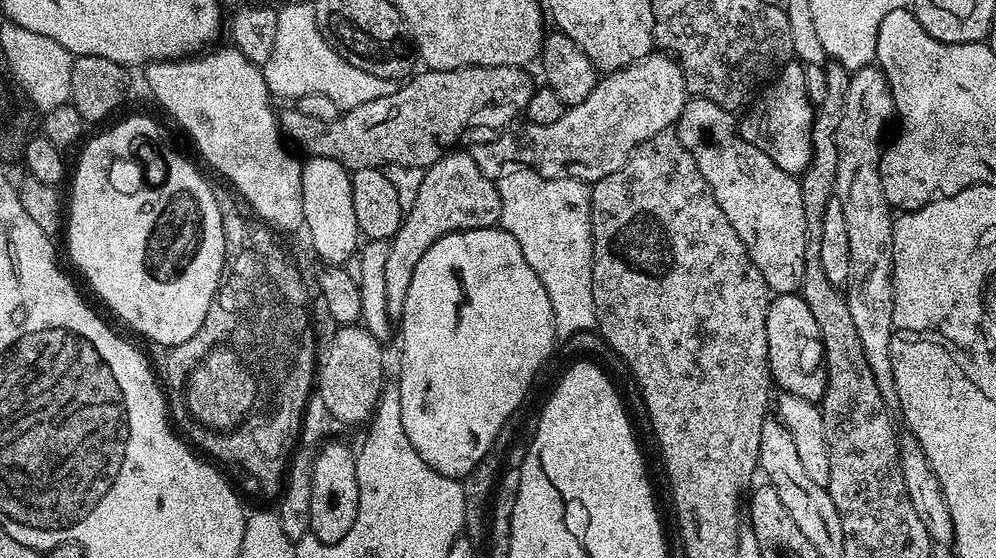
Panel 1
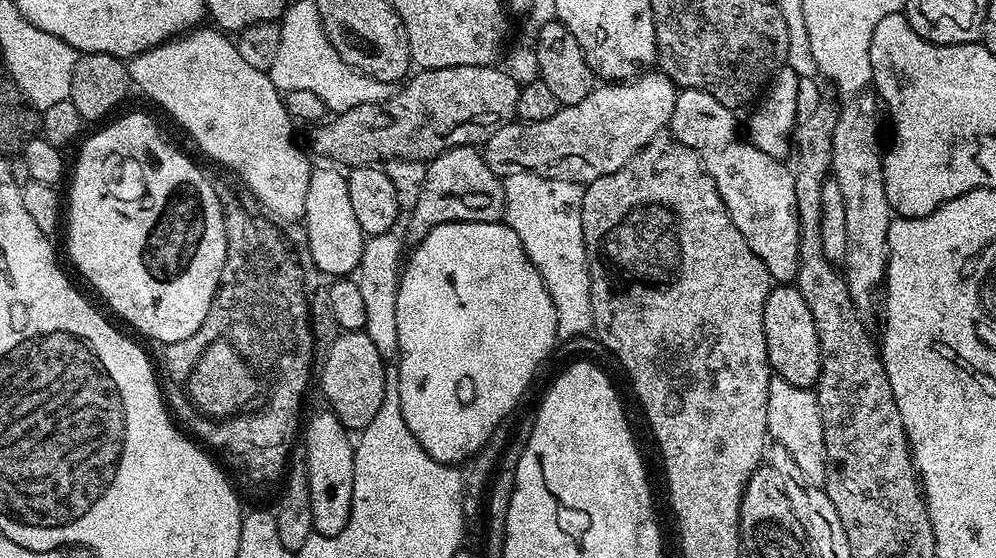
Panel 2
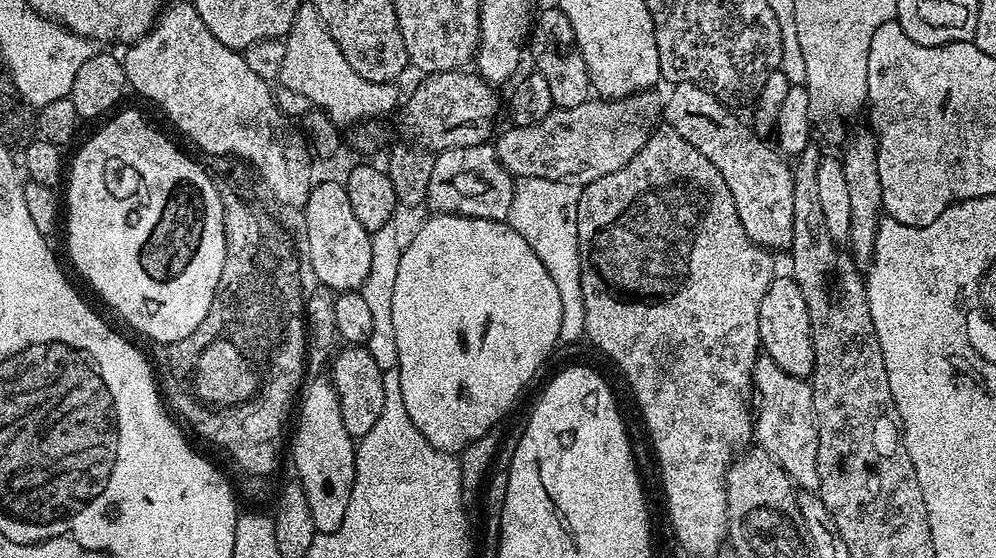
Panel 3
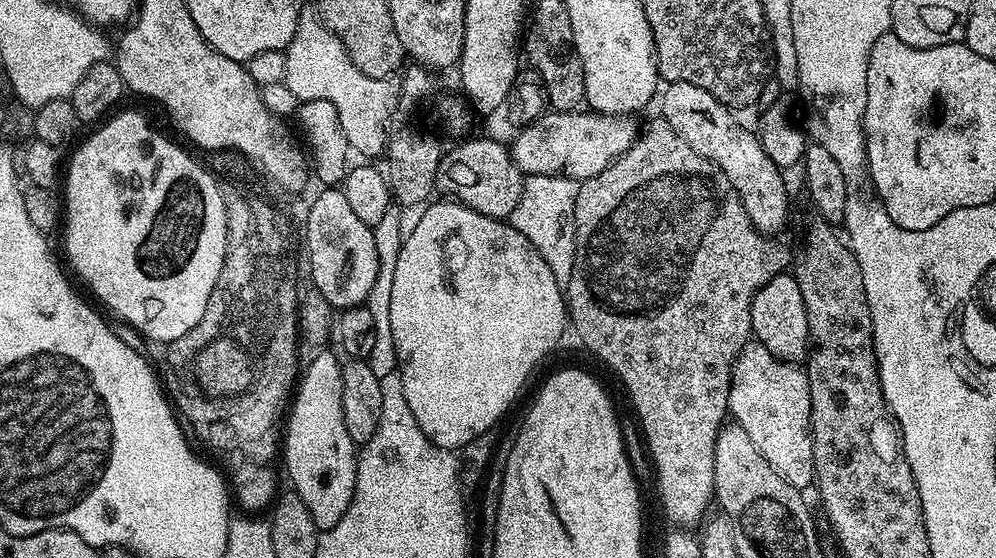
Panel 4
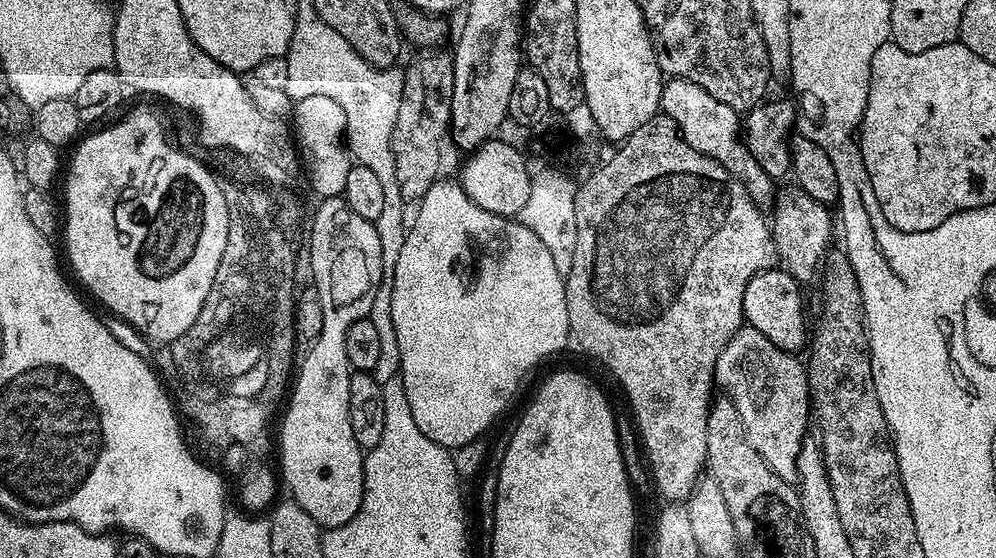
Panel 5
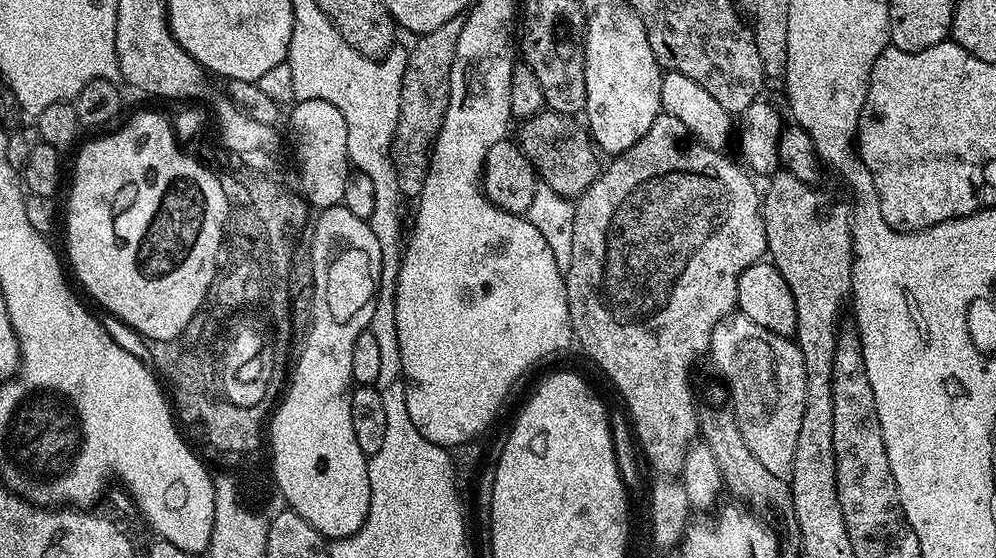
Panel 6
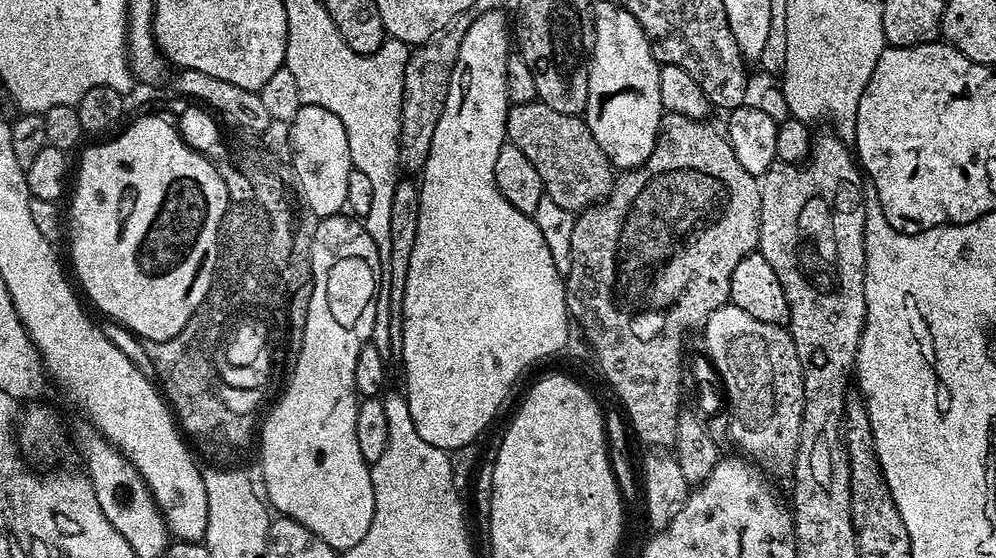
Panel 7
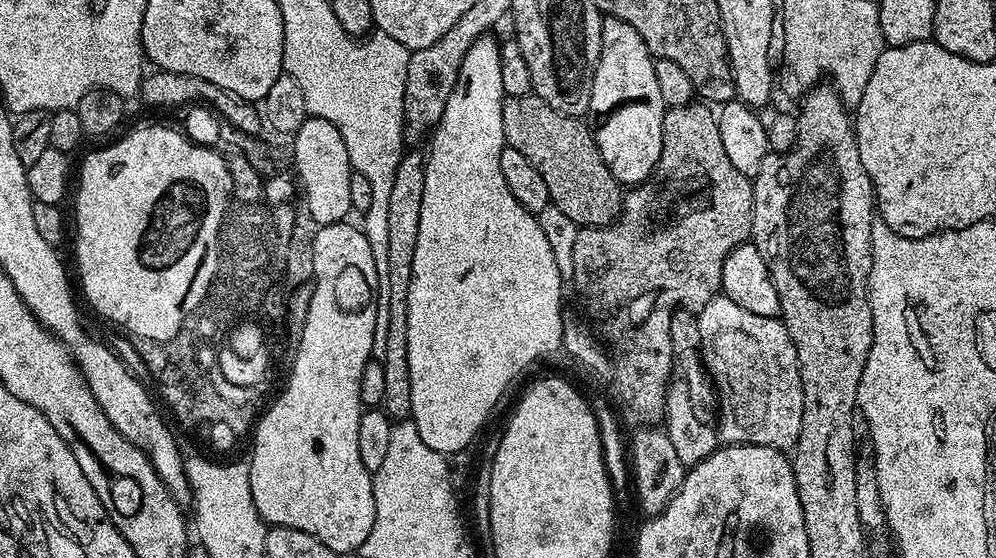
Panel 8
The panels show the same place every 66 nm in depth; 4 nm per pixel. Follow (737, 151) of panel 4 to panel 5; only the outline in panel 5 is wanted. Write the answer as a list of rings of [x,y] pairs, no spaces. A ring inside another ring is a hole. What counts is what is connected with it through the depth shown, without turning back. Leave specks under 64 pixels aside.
[[[675,78],[669,79],[660,92],[660,106],[663,115],[674,118],[682,138],[694,150],[706,154],[711,160],[718,161],[731,176],[737,176],[746,186],[750,198],[754,203],[761,206],[768,206],[774,200],[774,182],[758,166],[754,160],[748,145],[742,139],[742,116],[741,113],[735,112],[726,102],[718,102],[702,86],[694,86],[694,82],[686,82]]]

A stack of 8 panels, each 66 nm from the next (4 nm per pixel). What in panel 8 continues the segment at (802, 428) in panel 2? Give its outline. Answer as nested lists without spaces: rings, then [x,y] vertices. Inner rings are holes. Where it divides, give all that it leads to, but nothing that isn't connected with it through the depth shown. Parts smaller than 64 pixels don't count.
[[[717,294],[698,312],[701,331],[700,356],[719,397],[718,436],[725,445],[753,444],[781,450],[795,449],[802,430],[804,395],[796,344],[790,338],[783,319],[742,310],[738,302]]]

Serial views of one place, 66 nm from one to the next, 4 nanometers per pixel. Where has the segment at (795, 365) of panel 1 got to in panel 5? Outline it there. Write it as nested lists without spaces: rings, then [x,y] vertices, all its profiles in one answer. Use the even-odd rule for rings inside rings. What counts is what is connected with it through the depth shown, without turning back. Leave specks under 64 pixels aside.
[[[780,266],[767,268],[750,278],[750,286],[746,286],[746,298],[743,299],[747,327],[770,338],[778,350],[803,353],[803,348],[805,351],[810,344],[810,320],[804,317],[804,296],[800,291],[801,285]]]

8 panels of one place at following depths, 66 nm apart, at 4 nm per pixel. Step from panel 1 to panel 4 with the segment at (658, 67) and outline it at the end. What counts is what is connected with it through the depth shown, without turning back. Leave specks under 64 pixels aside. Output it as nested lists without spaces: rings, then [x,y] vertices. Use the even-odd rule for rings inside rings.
[[[577,110],[575,112],[553,112],[540,117],[535,124],[521,127],[520,132],[510,140],[512,161],[517,164],[525,177],[529,176],[565,176],[581,182],[602,174],[637,138],[638,124],[632,116],[603,116],[600,112]]]

